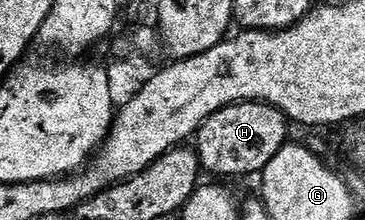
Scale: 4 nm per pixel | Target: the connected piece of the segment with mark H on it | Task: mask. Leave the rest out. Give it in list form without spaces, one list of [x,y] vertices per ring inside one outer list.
[[[241,101],[238,105],[229,105],[216,111],[198,128],[196,134],[196,150],[201,168],[207,174],[215,173],[218,176],[215,178],[218,179],[246,177],[249,173],[261,174],[262,169],[268,167],[268,163],[272,163],[276,154],[287,145],[286,125],[288,126],[288,118],[275,105],[263,105],[260,101]]]

